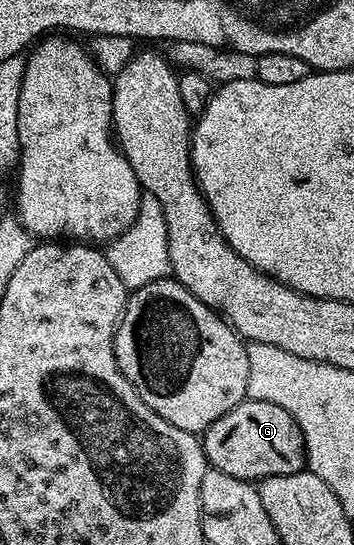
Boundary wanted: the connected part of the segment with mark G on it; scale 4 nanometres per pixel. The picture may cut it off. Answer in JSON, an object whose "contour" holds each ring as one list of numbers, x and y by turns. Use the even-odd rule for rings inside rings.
{"contour":[[242,400,205,429,200,441,208,467,223,470,231,478,260,482,271,476,295,474,306,467,303,434,295,418,275,402]]}

